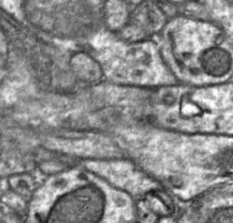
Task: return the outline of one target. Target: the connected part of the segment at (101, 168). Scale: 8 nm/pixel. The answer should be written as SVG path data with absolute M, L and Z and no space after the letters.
M82 159L70 165L74 164L105 179L113 187L127 192L135 199L144 197L151 191L165 190L158 180L129 159Z

